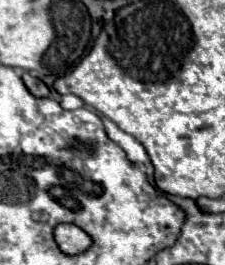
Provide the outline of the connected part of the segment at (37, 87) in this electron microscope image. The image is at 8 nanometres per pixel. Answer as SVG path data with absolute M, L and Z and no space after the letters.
M23 73L23 83L35 97L49 97L49 89L41 79L35 79L29 73Z

